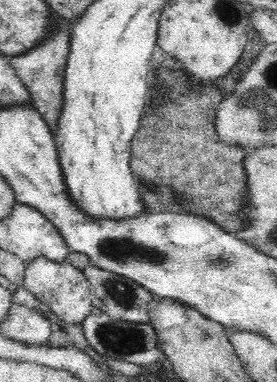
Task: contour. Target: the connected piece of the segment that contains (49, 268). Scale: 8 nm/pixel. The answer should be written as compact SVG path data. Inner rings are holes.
M35 258L27 262L21 286L49 306L53 314L65 323L81 324L94 307L90 284L84 271L67 261L59 263L47 258Z

